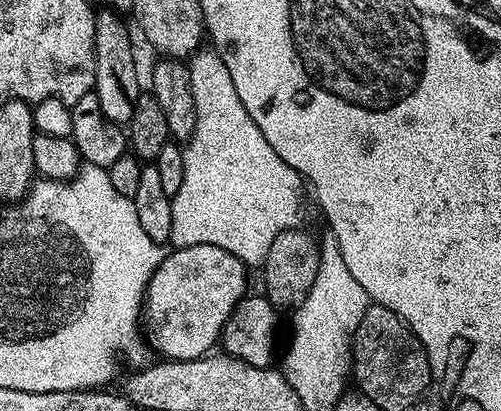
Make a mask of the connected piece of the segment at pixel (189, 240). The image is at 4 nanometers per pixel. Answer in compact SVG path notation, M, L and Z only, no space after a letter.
M209 46L202 47L187 63L191 74L191 94L195 98L195 130L193 139L183 148L183 186L179 186L172 197L171 241L179 248L200 244L219 246L219 250L235 254L235 258L247 266L264 265L271 242L287 230L302 227L297 171L287 166L275 150L271 150L271 142L263 138L263 130L259 130L251 114L247 114L247 106L243 106L239 99L235 82L231 82L231 74L227 66L223 66L223 58L218 52Z

